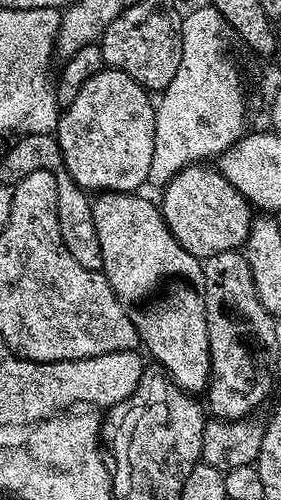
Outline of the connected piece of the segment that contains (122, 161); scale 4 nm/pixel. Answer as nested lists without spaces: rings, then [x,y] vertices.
[[[105,66],[78,90],[73,104],[60,112],[60,121],[54,129],[55,140],[63,156],[63,166],[72,175],[78,188],[92,194],[102,192],[135,193],[148,177],[151,154],[154,149],[156,108],[148,101],[149,93],[128,72]]]

